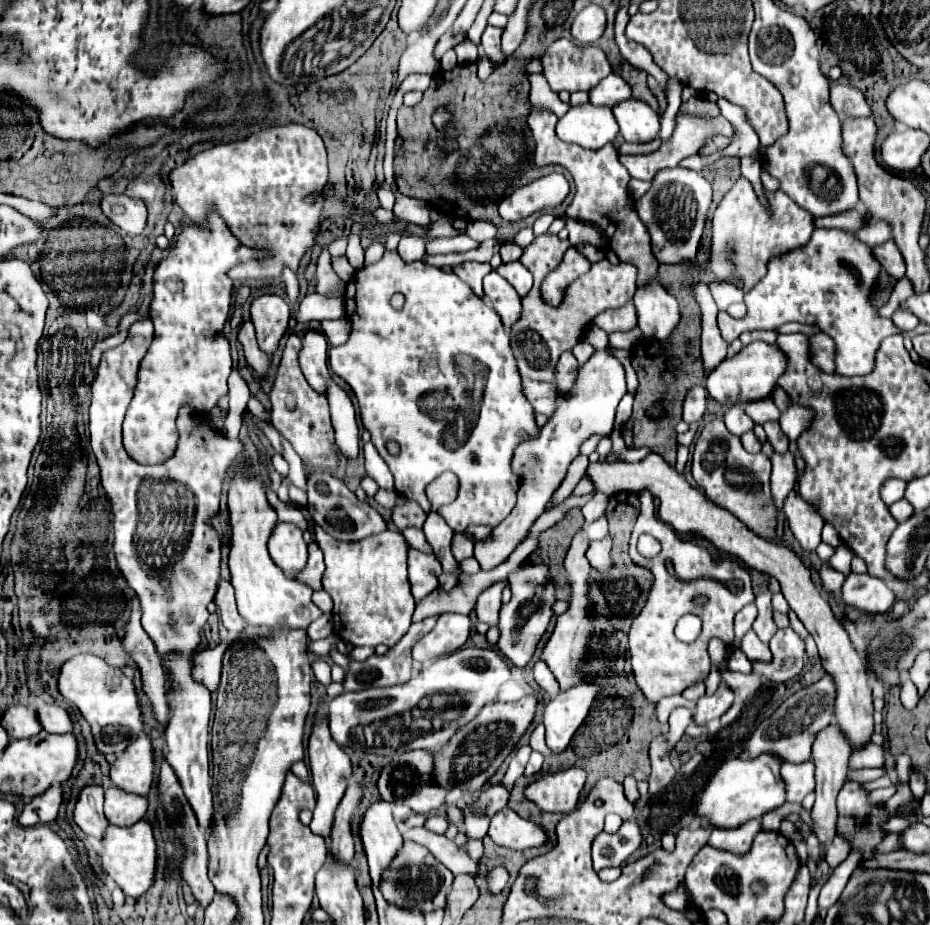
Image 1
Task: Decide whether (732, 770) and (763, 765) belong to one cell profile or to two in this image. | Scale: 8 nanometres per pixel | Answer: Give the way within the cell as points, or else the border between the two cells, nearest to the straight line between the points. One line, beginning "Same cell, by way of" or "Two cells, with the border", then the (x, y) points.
Same cell, by way of (747, 768)

